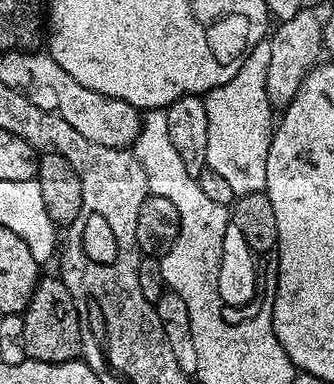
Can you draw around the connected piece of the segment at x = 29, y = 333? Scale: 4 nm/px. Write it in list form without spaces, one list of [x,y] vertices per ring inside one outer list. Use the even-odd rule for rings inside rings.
[[[60,276],[38,277],[37,287],[23,315],[23,344],[26,359],[47,364],[74,361],[81,354],[81,317],[67,284]]]

